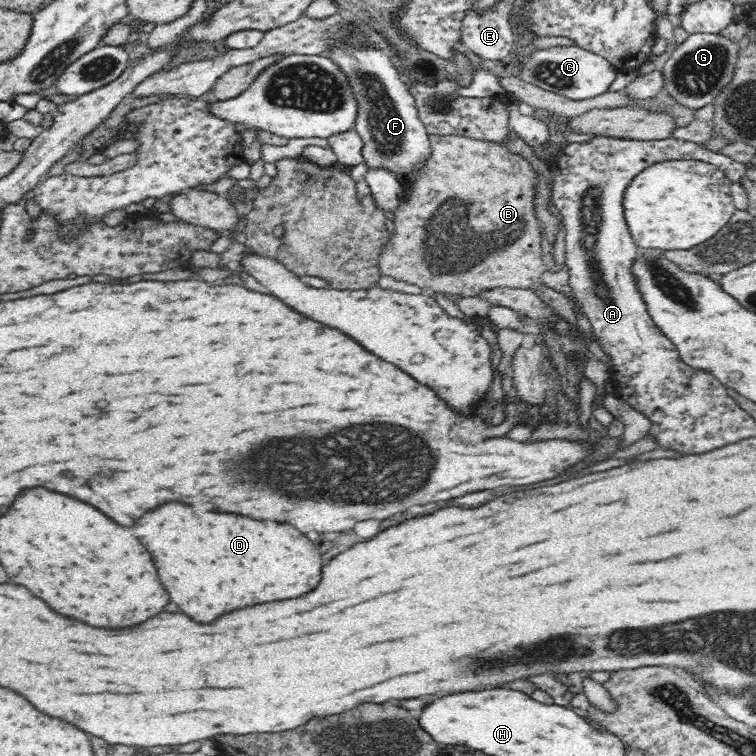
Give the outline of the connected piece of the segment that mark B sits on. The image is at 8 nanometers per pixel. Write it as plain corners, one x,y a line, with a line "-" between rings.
429,135
430,152
427,159
420,164
416,163
410,176
401,182
401,191
404,196
399,200
398,206
393,210
394,230
388,233
386,243
378,255
378,270
381,276
390,276
398,282
416,284
427,293
441,293
443,295
461,296
462,298
474,298
486,290
492,288
534,288
540,283
539,278
548,270
542,261
542,248
540,247
540,228
532,211
533,188
536,182
535,174
528,161
512,155
498,143
463,137
460,135

